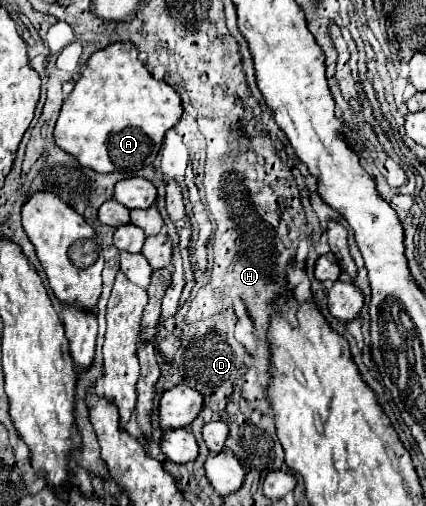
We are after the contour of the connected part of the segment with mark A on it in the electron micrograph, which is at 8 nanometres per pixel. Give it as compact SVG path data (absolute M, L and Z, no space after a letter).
M112 43L96 51L84 65L80 79L62 105L54 141L96 173L134 173L156 159L166 131L180 117L180 95L166 81L158 81L148 73L144 63L138 61L134 43Z

